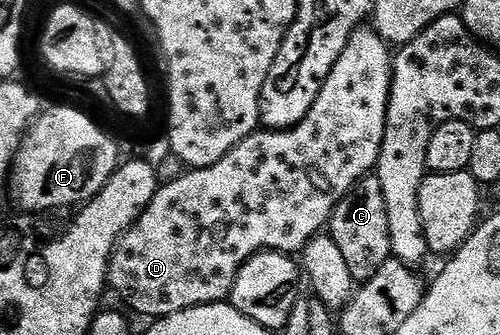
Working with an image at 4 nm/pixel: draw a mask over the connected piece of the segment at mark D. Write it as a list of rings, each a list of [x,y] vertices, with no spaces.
[[[372,27],[355,30],[347,47],[343,47],[343,55],[339,55],[335,67],[331,67],[331,75],[327,75],[311,111],[307,111],[307,115],[301,122],[292,129],[252,133],[247,139],[243,139],[243,143],[239,143],[227,155],[223,155],[223,159],[219,159],[219,163],[215,163],[209,169],[189,169],[166,180],[158,188],[157,194],[153,196],[149,206],[141,212],[139,220],[121,236],[121,240],[113,248],[113,257],[109,261],[108,288],[112,292],[114,289],[135,312],[142,313],[143,316],[149,317],[148,319],[156,319],[175,315],[179,311],[190,309],[196,305],[216,305],[224,302],[230,291],[233,290],[237,273],[243,267],[243,263],[247,263],[247,259],[251,259],[256,253],[300,254],[307,247],[309,240],[328,226],[339,199],[343,199],[343,195],[347,195],[347,191],[351,191],[351,187],[358,185],[363,178],[370,176],[376,170],[379,151],[383,147],[385,138],[385,120],[387,119],[392,82],[393,57],[390,46],[385,44],[385,40]]]

